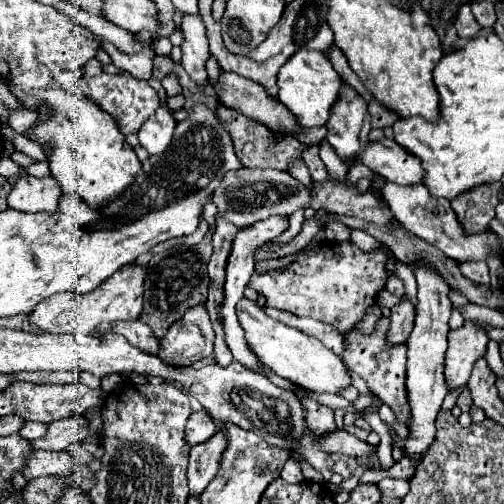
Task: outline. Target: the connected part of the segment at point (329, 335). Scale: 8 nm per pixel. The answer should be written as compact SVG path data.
M262 308L268 316L276 318L278 322L284 322L284 324L290 324L302 332L306 332L308 336L314 336L318 338L326 348L338 352L343 361L343 346L344 336L342 332L338 332L334 326L330 324L324 324L324 322L318 322L314 318L304 318L304 316L296 316L296 314L290 314L290 312L282 312L282 310L274 310L274 308Z

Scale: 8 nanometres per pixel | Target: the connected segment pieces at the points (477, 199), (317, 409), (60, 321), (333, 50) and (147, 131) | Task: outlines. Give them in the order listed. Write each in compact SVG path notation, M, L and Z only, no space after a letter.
M492 182L476 186L452 200L452 210L468 232L484 232L494 218L494 208L498 206L498 194L502 184Z
M300 400L302 406L304 406L304 422L308 426L308 430L316 432L318 430L336 430L336 424L334 424L334 412L328 408L328 406L322 406L318 404L316 400Z
M130 264L128 268L120 268L116 276L110 276L100 284L100 288L88 294L56 294L48 300L40 302L30 314L30 322L44 332L52 334L84 334L92 336L98 332L98 324L110 324L114 320L136 320L142 312L142 292L144 292L146 266Z
M332 45L329 49L328 58L336 72L338 72L338 74L340 74L340 76L346 80L346 82L350 84L350 86L352 86L358 94L369 102L372 96L358 76L352 71L342 51L338 47Z
M160 106L158 112L154 112L144 122L144 128L140 128L138 140L148 150L148 154L162 154L172 140L174 126L176 126L176 122L174 122L172 114L164 106Z

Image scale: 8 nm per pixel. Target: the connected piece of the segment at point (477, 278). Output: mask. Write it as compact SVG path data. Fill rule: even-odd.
M480 260L464 262L460 264L460 272L462 272L462 276L468 276L468 280L472 280L476 284L484 284L484 286L490 284L486 262L480 262Z

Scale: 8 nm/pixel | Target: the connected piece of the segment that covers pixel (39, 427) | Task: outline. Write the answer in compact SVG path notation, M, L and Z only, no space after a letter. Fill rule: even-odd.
M26 422L26 426L20 430L20 436L28 438L28 440L36 440L36 438L42 438L46 434L48 426L42 424L42 422Z

